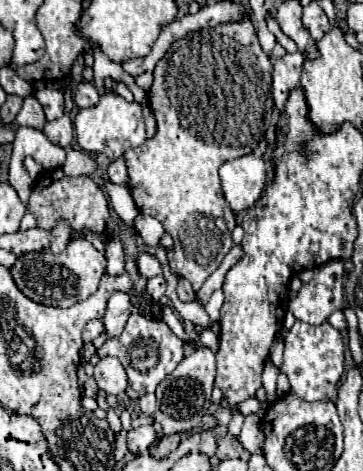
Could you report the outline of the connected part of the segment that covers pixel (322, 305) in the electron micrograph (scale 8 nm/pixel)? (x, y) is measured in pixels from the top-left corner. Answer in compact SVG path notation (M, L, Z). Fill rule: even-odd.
M332 260L316 268L314 278L308 284L304 284L296 294L296 298L290 302L290 312L302 322L322 324L334 310L342 308L342 298L344 298L344 262Z

